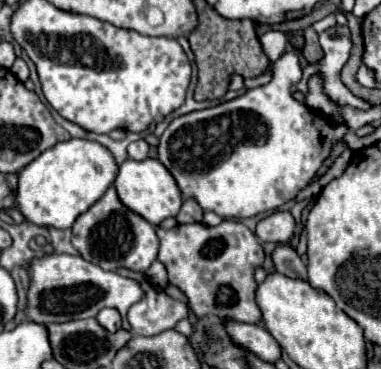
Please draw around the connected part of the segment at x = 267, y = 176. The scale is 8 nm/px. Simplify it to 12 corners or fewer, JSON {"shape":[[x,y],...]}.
{"shape":[[266,86],[178,116],[158,160],[222,218],[274,210],[348,132]]}

